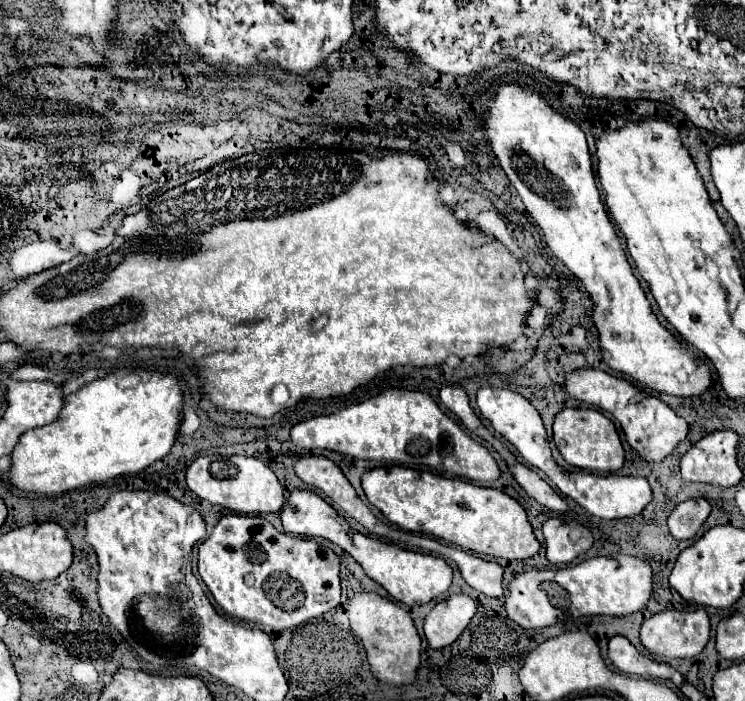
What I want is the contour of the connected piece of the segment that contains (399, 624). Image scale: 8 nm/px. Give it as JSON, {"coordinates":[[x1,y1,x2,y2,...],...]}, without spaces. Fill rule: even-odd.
{"coordinates":[[359,590,347,604,347,614,353,632,361,638,365,646,371,672,379,680,389,684,411,684,415,680,415,672,421,660,421,638,409,612,375,592]]}

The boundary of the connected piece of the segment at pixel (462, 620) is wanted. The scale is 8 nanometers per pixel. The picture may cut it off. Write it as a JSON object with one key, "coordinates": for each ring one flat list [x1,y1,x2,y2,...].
{"coordinates":[[453,594,441,600,425,618,425,638,431,648,451,646,461,632,469,626,473,614,477,612,477,602,467,594]]}

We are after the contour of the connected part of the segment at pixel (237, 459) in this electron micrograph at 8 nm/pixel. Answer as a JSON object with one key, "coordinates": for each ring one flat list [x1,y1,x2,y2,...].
{"coordinates":[[199,456,187,468,187,486,199,498,243,514,277,512,283,508,285,502,283,488,273,470,259,458,249,456]]}

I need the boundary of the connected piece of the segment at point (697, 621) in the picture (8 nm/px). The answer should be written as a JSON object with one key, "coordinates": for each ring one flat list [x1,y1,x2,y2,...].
{"coordinates":[[703,608,693,610,693,612,685,612,685,610,663,610,657,612,655,616,647,618,641,624,641,644,659,656,667,656,667,658,693,658,697,656,711,634,711,626,709,626,709,616]]}

